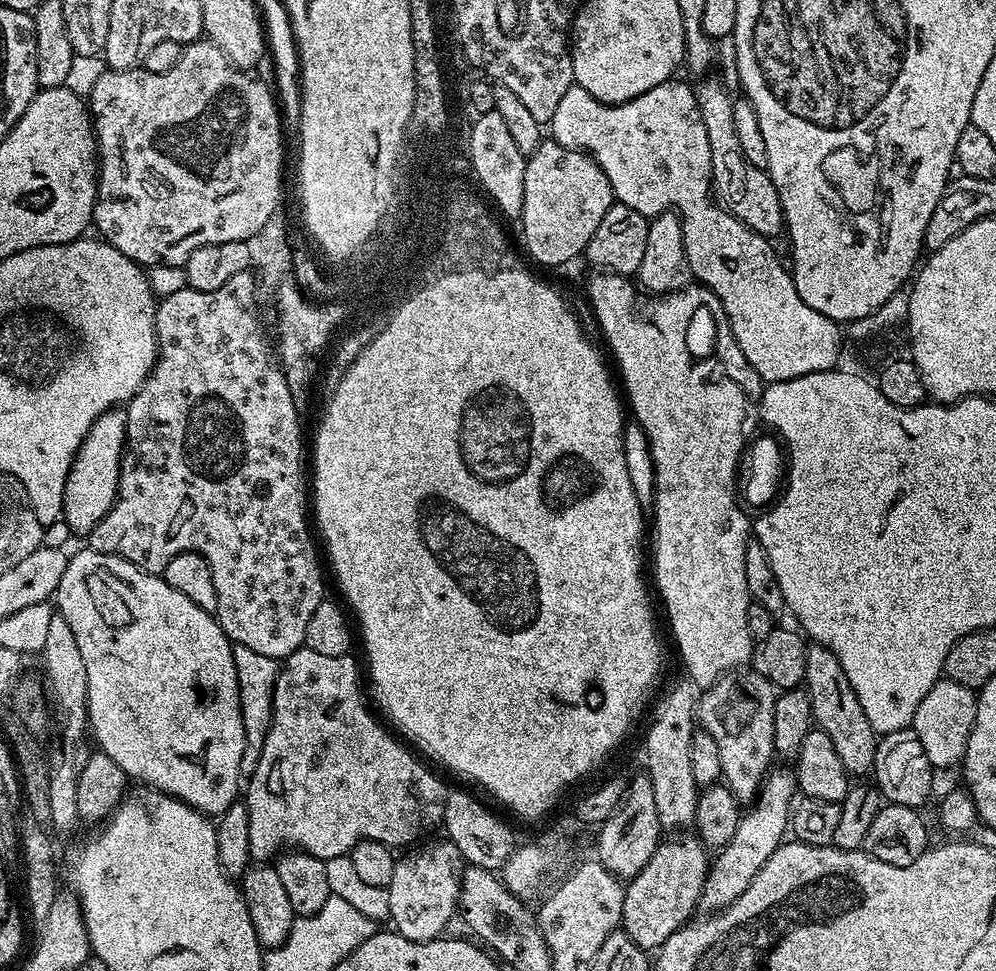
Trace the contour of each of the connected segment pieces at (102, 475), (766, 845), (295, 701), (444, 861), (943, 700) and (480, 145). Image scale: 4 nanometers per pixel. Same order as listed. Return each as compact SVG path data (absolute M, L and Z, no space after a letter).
M123 407L109 408L90 426L81 442L66 478L64 487L64 515L69 533L87 534L98 526L112 509L120 481L120 463L124 461L124 449L128 439L128 413Z
M769 771L764 783L751 805L752 808L743 813L738 822L738 830L734 830L734 838L725 848L719 849L711 861L708 877L702 886L699 907L719 910L733 904L734 901L754 882L758 870L766 866L766 862L776 853L790 828L790 805L793 803L792 791L797 791L797 779L791 771Z
M303 647L298 649L294 654L287 656L283 663L279 665L276 673L276 685L272 691L272 724L268 727L268 733L262 742L262 750L260 751L258 762L256 763L256 769L252 771L251 777L246 784L246 792L248 788L246 803L248 806L248 818L250 820L248 854L253 861L271 861L285 846L295 846L299 851L309 852L312 856L317 856L319 860L327 861L338 858L339 856L349 855L352 849L362 840L373 840L379 844L387 844L388 847L393 850L400 850L405 846L415 845L417 841L419 841L416 839L418 839L419 836L426 835L431 828L439 829L441 827L444 819L444 797L446 795L446 787L444 788L443 782L440 781L434 773L427 772L427 770L403 748L405 745L401 743L395 735L392 737L391 734L368 713L368 708L364 705L363 698L360 697L360 676L356 673L356 660L354 657L355 655L349 654L346 656L339 656L338 658L330 658L326 654L317 654L314 650Z
M442 840L428 846L413 847L405 851L397 859L387 890L390 896L389 919L393 921L395 931L410 941L437 939L453 914L457 913L460 899L460 868L457 864L461 861L461 854L449 840Z
M941 678L930 694L918 702L910 728L916 733L916 740L922 742L922 750L926 750L926 758L930 758L933 769L948 768L963 761L972 727L976 725L976 697L977 693L966 685Z
M495 111L482 112L475 119L472 134L467 137L472 155L472 171L476 175L479 187L485 193L488 191L489 198L496 203L495 211L518 218L522 214L526 156L514 144L513 138L510 138L500 114Z

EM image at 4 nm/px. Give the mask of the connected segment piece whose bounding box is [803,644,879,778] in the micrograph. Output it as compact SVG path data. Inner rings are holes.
M817 644L809 645L803 685L810 697L813 721L830 738L847 775L865 777L862 775L873 769L873 758L879 744L878 734L870 726L861 702L854 694L841 663L832 651Z

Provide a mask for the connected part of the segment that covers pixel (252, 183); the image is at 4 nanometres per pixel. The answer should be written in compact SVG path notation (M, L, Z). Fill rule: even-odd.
M201 38L185 47L180 53L178 62L170 66L165 72L148 72L143 66L129 68L123 72L117 68L105 70L102 78L94 85L90 97L90 115L92 127L96 134L98 149L98 179L96 181L96 205L92 211L94 228L97 228L104 243L114 246L126 258L135 264L151 270L156 267L178 267L185 264L198 246L217 244L218 242L238 242L248 240L257 235L260 228L266 225L266 220L281 207L280 179L284 176L284 143L285 137L281 133L281 109L278 107L277 97L273 89L263 84L258 77L249 75L235 64L229 62L222 49L207 38ZM245 104L248 109L244 112L244 136L248 139L248 148L244 144L228 145L228 135L232 132L232 123L239 118L240 108Z

